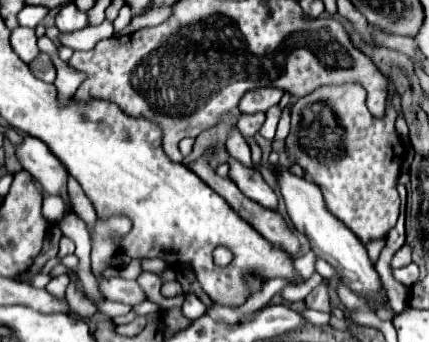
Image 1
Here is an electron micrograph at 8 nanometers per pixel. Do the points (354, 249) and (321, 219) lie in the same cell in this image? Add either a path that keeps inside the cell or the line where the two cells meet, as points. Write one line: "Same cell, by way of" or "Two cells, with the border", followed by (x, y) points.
Same cell, by way of (335, 240)

